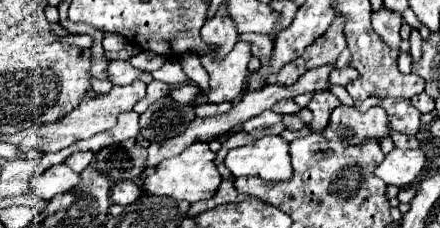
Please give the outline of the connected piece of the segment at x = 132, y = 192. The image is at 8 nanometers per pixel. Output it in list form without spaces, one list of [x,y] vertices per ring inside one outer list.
[[[122,180],[112,188],[112,202],[120,206],[130,206],[140,198],[140,190],[132,180]]]

